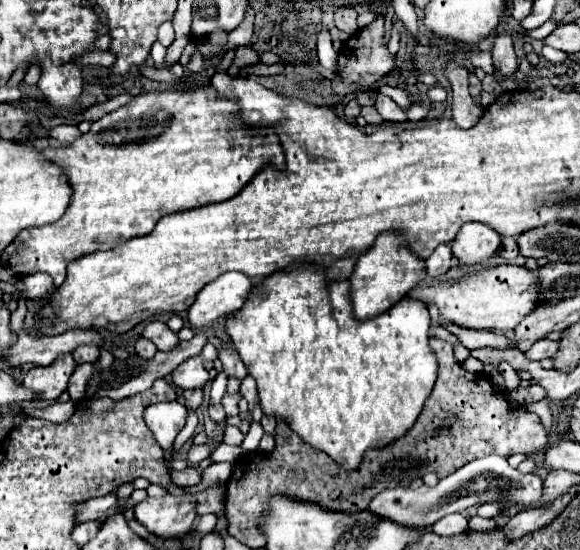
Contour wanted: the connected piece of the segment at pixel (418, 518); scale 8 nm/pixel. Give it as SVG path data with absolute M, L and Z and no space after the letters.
M488 455L482 459L474 459L468 465L460 467L452 475L438 481L436 487L422 485L420 489L408 487L394 487L378 493L368 509L378 513L380 517L392 517L390 521L398 521L402 525L414 527L430 527L434 521L442 519L448 513L470 509L472 505L484 503L516 503L520 507L534 507L540 503L544 481L534 473L520 473L518 469L510 467L508 461L500 455Z

